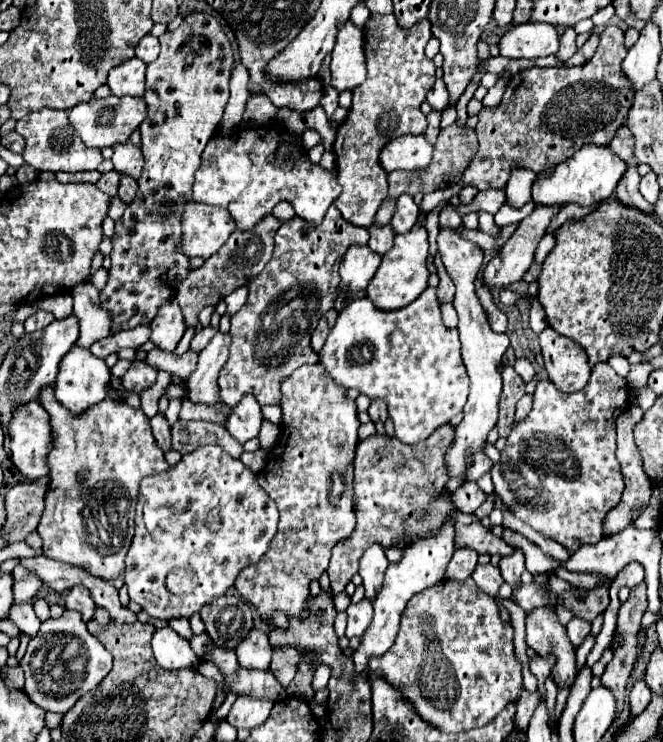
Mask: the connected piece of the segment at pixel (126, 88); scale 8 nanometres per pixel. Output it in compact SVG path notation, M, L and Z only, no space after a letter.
M131 58L121 66L113 68L107 78L107 86L113 96L143 96L145 92L145 68L147 64L139 58Z

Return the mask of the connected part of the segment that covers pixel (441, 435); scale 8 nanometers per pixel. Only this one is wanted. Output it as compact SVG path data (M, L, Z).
M451 424L441 426L431 434L431 438L409 446L391 438L387 434L373 434L357 444L355 456L355 514L357 526L353 534L333 548L333 556L327 568L331 578L331 592L343 592L347 582L357 574L359 560L367 546L379 542L383 548L395 546L403 542L415 542L419 534L427 534L427 530L435 530L447 514L455 518L455 548L473 548L477 554L511 554L511 546L491 534L475 514L459 512L449 498L447 484L447 464L443 462L443 454L451 448L455 438L455 428Z

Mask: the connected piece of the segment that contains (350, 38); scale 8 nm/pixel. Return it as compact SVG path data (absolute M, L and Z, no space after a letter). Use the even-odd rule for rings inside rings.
M351 20L339 26L331 56L331 84L335 84L337 90L353 90L353 84L361 84L367 78L363 30L357 28Z

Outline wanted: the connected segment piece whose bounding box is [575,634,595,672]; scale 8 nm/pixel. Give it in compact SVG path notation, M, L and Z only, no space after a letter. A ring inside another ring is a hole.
M589 634L589 636L587 636L587 640L583 642L583 646L577 650L577 654L575 654L575 656L577 656L577 672L579 672L579 666L581 666L581 664L585 664L585 660L587 660L587 654L591 652L593 644L595 644L595 638Z

